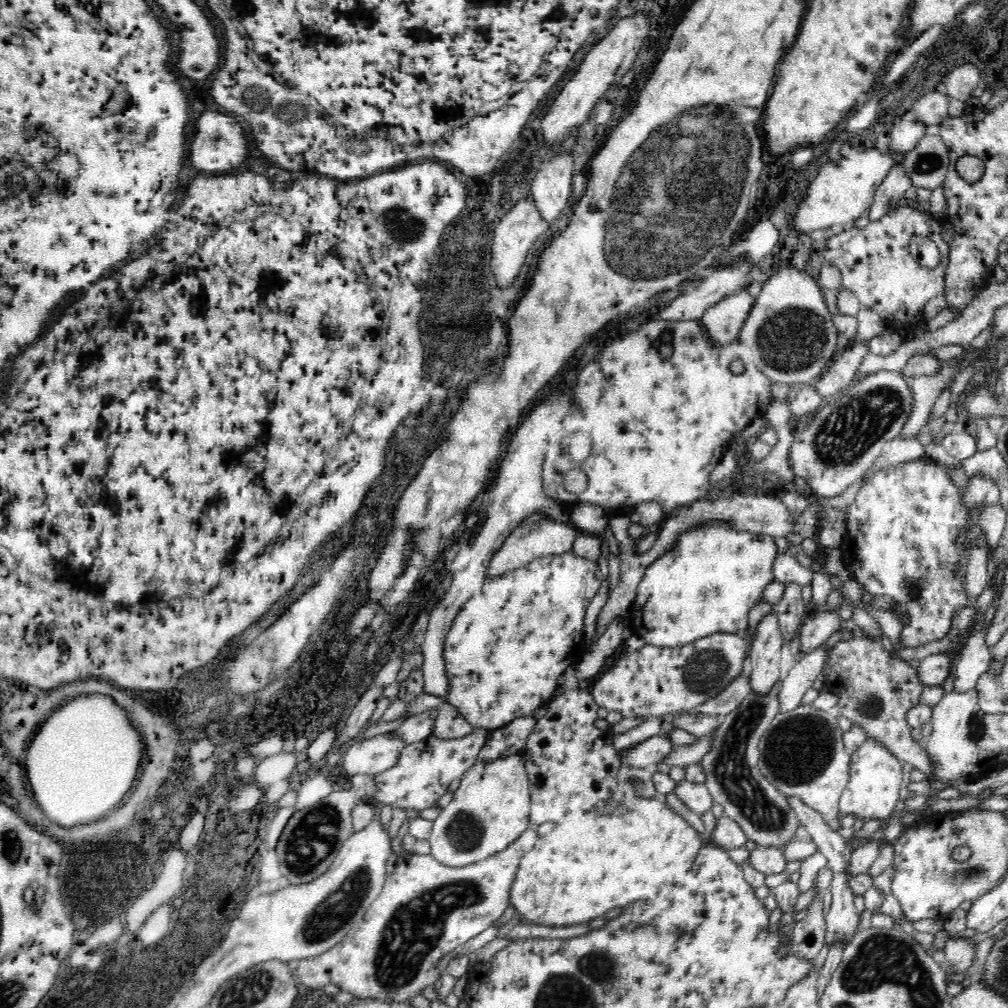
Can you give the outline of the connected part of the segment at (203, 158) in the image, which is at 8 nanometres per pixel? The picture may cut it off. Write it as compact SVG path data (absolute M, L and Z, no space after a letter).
M204 112L196 120L196 136L190 142L190 162L192 166L208 172L224 172L224 170L234 170L242 164L248 162L250 156L250 146L248 146L248 136L244 126L226 114L218 112Z

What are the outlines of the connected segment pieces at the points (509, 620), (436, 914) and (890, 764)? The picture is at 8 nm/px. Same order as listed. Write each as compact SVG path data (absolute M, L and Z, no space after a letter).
M572 549L561 555L535 558L528 564L516 567L514 570L504 571L501 575L492 577L485 577L481 589L477 590L465 602L456 618L453 619L445 638L443 648L443 659L445 662L445 673L449 682L449 689L447 692L446 702L456 707L456 710L464 717L472 727L486 729L490 732L495 729L507 726L512 720L520 718L520 716L528 716L533 714L536 708L546 705L552 698L553 692L558 686L558 679L566 668L575 666L580 662L582 656L588 650L588 644L584 639L584 616L590 600L596 596L600 584L602 584L602 572L598 567L598 561L588 560L586 558L578 557Z
M528 828L502 852L460 868L446 866L436 861L430 853L409 853L398 857L394 872L387 876L378 898L372 902L364 918L324 954L299 961L296 968L298 980L313 990L320 991L328 983L337 984L342 991L353 994L354 1000L377 998L400 1003L408 1003L412 998L420 996L428 986L439 985L442 976L438 971L440 958L450 952L453 954L470 938L484 932L506 912L506 908L510 908L510 888L519 870L516 868L518 860L524 854L522 842L536 842L537 839L536 832Z
M867 738L867 740L851 755L848 784L839 798L839 814L845 817L855 814L857 820L869 821L879 818L884 821L893 813L900 800L899 791L902 788L903 762L880 742Z

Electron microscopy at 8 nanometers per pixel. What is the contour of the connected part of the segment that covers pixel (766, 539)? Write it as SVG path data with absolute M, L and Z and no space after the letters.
M712 523L707 527L692 527L682 533L682 536L674 542L672 549L668 549L664 554L661 554L654 562L651 562L650 566L645 570L644 576L642 576L642 580L640 580L640 584L638 584L638 590L636 590L636 598L634 598L628 612L627 623L631 626L634 635L644 638L644 641L648 644L664 648L686 646L699 638L704 638L714 633L730 633L745 636L746 630L749 628L748 612L752 610L758 602L762 601L764 588L774 581L772 566L774 566L774 560L776 560L776 556L779 553L774 537L754 534L748 531L738 531L734 529L734 527L730 527L728 523Z

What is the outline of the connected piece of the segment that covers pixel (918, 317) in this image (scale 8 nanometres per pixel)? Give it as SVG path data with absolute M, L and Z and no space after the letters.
M916 200L909 202L909 205L901 203L879 221L870 221L863 228L849 225L841 233L832 235L826 241L826 247L823 251L823 258L841 274L840 286L852 291L860 300L861 306L874 310L882 318L886 331L896 333L898 336L912 334L911 331L915 325L922 322L926 303L945 292L946 264L942 262L936 268L928 270L926 266L920 266L914 260L909 250L910 238L920 234L920 236L928 236L930 240L935 242L941 256L949 256L948 234L944 223L932 216L927 210L926 204L920 203L920 206L919 208L916 206Z

